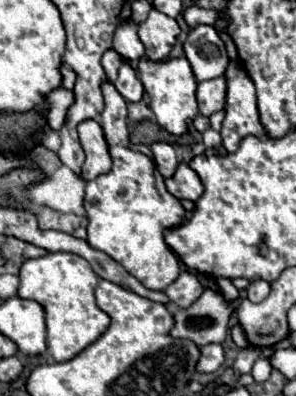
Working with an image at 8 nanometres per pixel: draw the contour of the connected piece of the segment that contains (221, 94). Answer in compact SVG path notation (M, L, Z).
M215 77L209 81L201 81L197 85L197 101L199 101L199 111L201 115L211 115L215 111L225 109L227 99L227 77Z

